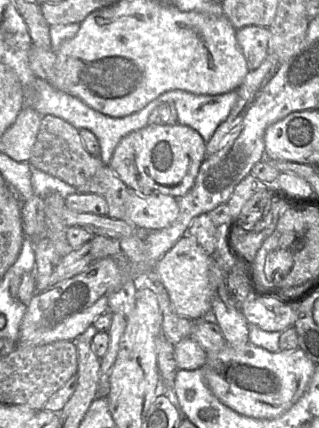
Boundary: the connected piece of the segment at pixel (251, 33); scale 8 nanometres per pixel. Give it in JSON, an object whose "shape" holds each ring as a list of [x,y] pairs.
{"shape":[[[246,26],[236,31],[238,45],[249,71],[257,69],[268,55],[270,31],[259,26]]]}

